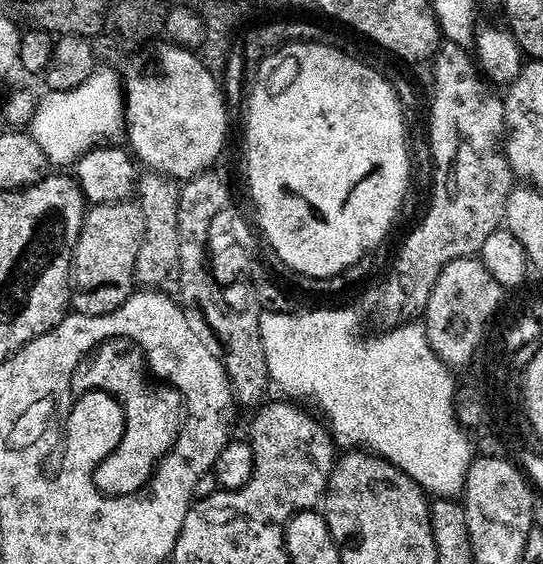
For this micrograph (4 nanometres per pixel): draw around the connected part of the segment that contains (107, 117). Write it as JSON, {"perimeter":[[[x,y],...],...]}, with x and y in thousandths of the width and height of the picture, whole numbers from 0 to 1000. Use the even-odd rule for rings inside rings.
{"perimeter":[[[184,119],[151,147],[144,147],[144,154],[136,154],[129,161],[114,161],[112,165],[88,161],[83,167],[81,174],[76,170],[68,177],[66,195],[61,197],[55,216],[55,234],[70,254],[70,261],[77,261],[90,294],[131,294],[151,273],[204,252],[199,250],[204,243],[223,241],[228,227],[228,160],[223,131],[215,124],[212,129],[206,122]]]}

